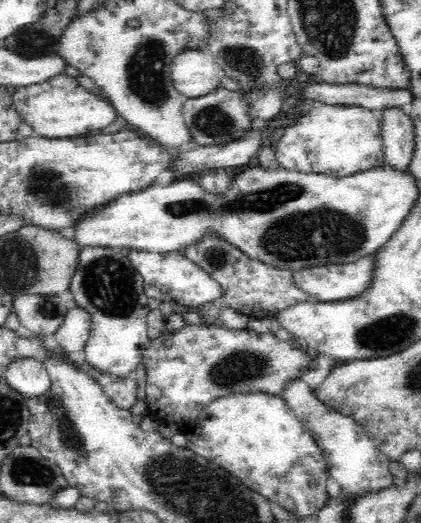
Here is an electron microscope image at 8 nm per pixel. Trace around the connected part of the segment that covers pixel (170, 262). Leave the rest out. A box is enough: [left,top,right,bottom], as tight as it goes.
[129,249,224,310]

